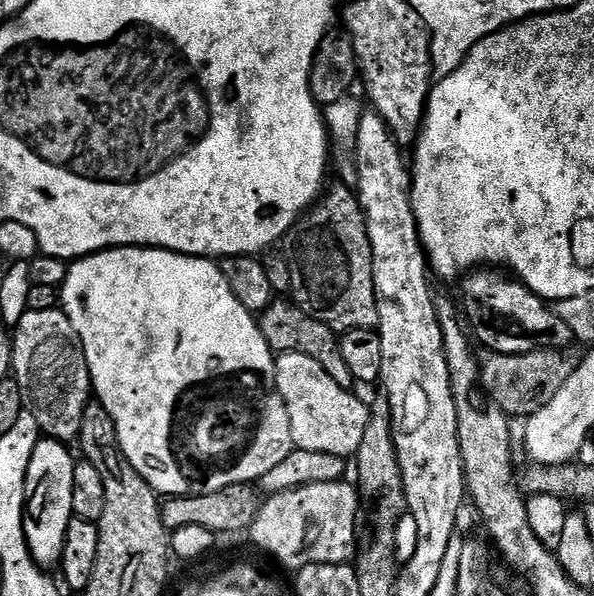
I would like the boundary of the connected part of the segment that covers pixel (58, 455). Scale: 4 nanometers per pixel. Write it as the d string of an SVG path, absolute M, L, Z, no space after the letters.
M41 438L30 458L24 491L24 529L30 554L45 570L57 567L66 542L66 530L74 518L74 470L77 461L68 453L69 445L51 438Z

